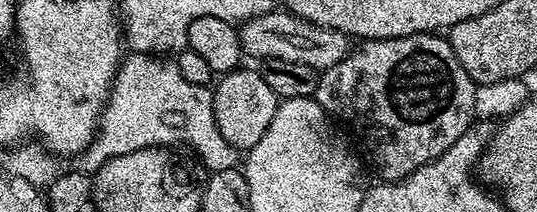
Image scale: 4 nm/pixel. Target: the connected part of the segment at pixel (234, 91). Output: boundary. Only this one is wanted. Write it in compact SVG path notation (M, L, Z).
M236 68L230 74L222 75L214 83L213 101L215 103L215 123L228 147L235 146L242 152L249 152L265 136L265 128L273 124L273 116L279 107L280 98L273 88L265 84L262 73L258 69L243 70Z

